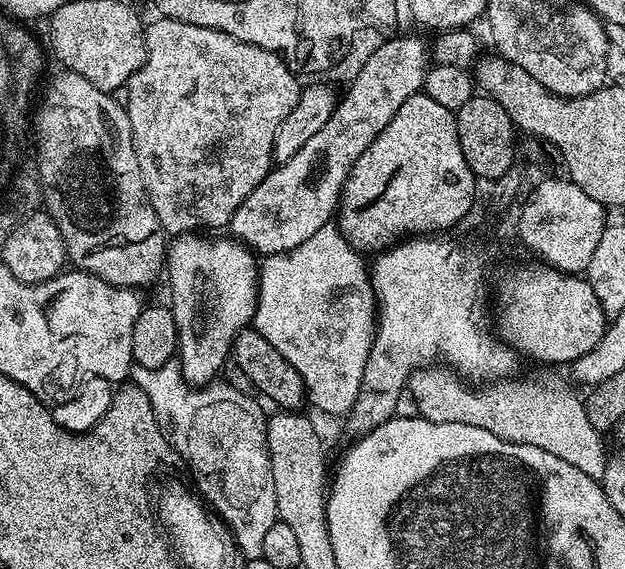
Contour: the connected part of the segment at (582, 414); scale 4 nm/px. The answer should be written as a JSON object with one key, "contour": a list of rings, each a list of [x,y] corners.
{"contour":[[[435,365],[417,369],[409,377],[407,391],[412,395],[417,409],[416,414],[435,423],[467,423],[469,426],[480,427],[485,431],[491,431],[496,438],[501,438],[507,442],[515,442],[517,445],[540,447],[543,451],[548,451],[551,455],[556,455],[565,463],[570,463],[571,467],[576,467],[585,475],[601,480],[606,473],[608,465],[608,452],[601,439],[600,430],[591,426],[587,419],[584,400],[572,391],[572,384],[551,373],[541,377],[529,377],[519,379],[513,377],[503,381],[497,381],[487,386],[478,388],[475,391],[472,386],[463,382],[450,370]]]}

